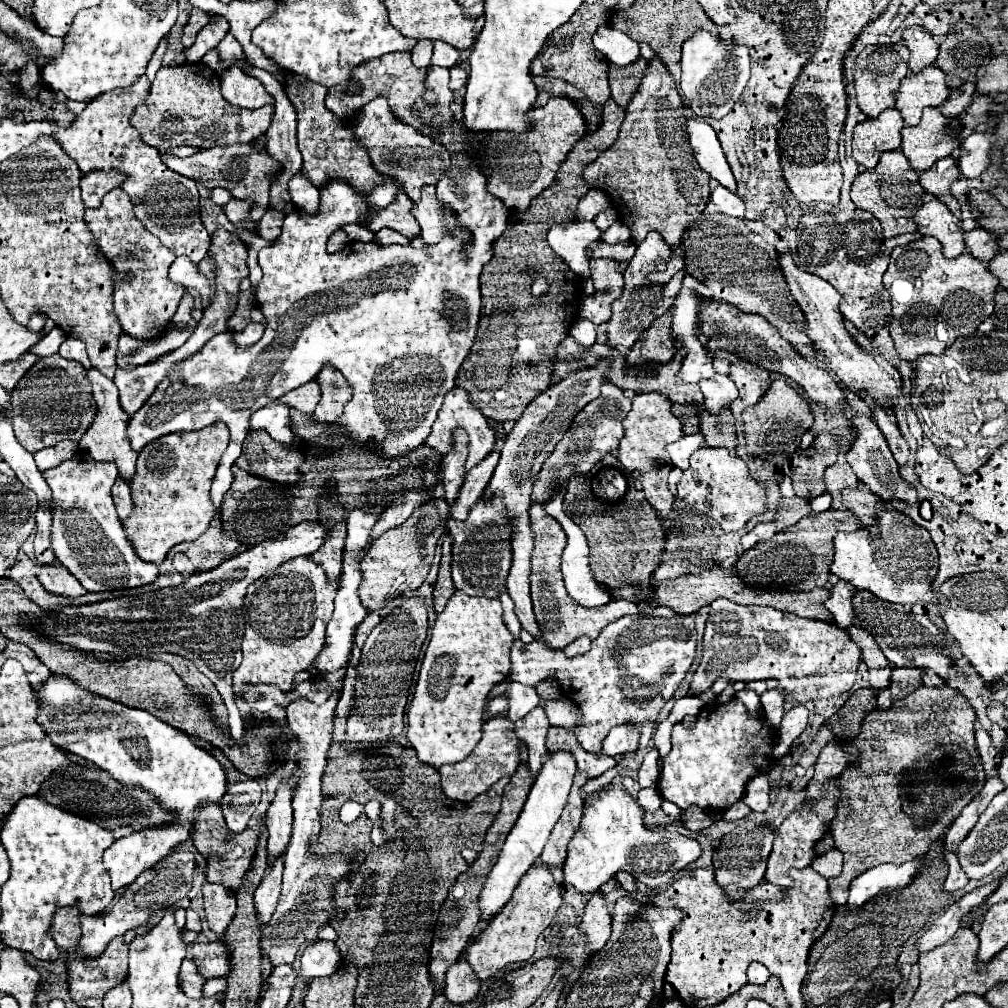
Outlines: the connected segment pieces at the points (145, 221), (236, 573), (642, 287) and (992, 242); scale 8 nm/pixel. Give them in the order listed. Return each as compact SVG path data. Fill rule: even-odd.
M146 75L138 77L132 85L124 89L114 89L102 93L88 101L86 109L74 119L74 125L62 127L52 125L54 139L62 149L72 157L82 173L94 169L118 169L128 175L122 183L124 191L130 195L134 203L134 213L142 221L142 225L160 239L164 247L174 251L176 255L186 255L194 265L198 265L210 245L210 235L200 219L200 195L196 189L196 181L182 177L180 173L170 171L162 159L158 149L142 143L136 129L130 125L130 117L134 109L146 101L150 95L150 81Z
M304 521L294 527L290 527L282 537L262 541L254 547L250 547L244 553L234 555L232 559L220 563L212 571L190 575L184 583L174 587L164 587L158 591L148 591L136 597L116 597L116 599L104 599L98 603L88 605L64 605L54 607L46 611L46 617L42 621L36 621L30 625L40 637L48 641L58 641L60 645L70 645L74 649L82 649L84 653L110 653L118 657L148 657L152 653L174 653L180 657L190 659L196 663L196 667L212 679L218 693L222 695L228 709L236 707L236 697L232 691L232 673L238 669L242 661L240 641L244 637L244 619L242 619L242 599L246 595L246 587L250 581L256 581L258 577L268 575L270 569L276 569L284 561L290 561L300 555L312 555L318 547L324 545L328 535L328 527L322 521Z
M650 231L646 235L646 239L636 245L636 253L628 261L626 271L624 271L622 297L612 303L612 319L608 321L608 329L606 329L608 345L612 349L616 349L616 347L630 349L634 345L634 341L638 339L640 331L648 329L650 323L666 311L662 307L662 289L660 287L650 287L650 283L646 281L646 275L654 273L654 271L664 271L668 267L670 259L672 259L670 245L666 245L666 239L660 237L656 231Z
M976 227L974 231L966 233L966 251L978 257L982 263L990 263L1000 251L998 237L994 237L994 233L986 233L982 227Z

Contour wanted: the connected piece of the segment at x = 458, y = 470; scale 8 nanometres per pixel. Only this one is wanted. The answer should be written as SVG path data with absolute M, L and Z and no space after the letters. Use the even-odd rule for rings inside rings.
M462 429L454 433L454 451L444 455L442 459L442 483L446 491L446 501L452 505L458 499L458 489L462 489L462 481L466 477L466 457L468 457L468 435Z

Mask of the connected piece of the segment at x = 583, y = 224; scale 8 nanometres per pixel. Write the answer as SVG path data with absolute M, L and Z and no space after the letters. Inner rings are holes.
M572 221L568 224L554 224L547 234L552 251L564 259L564 263L582 279L590 277L586 247L600 239L600 231L592 221Z

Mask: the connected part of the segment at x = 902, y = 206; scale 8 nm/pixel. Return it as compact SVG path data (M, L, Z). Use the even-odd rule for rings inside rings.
M900 149L882 153L874 169L862 171L852 183L850 197L856 207L870 211L882 223L886 237L914 233L918 229L912 217L914 217L914 211L924 205L924 189L918 183L918 173L910 167L910 161L904 157Z

